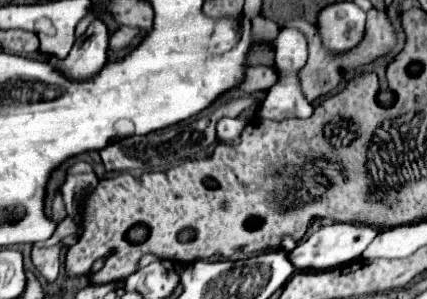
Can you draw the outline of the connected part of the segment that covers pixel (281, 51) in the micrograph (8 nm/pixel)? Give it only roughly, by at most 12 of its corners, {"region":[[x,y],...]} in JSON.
{"region":[[283,28],[273,38],[277,84],[259,116],[309,118],[313,106],[297,88],[307,36]]}

